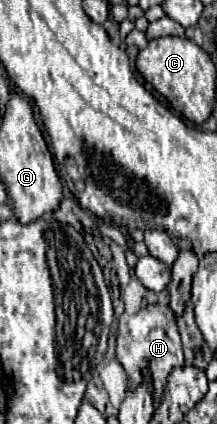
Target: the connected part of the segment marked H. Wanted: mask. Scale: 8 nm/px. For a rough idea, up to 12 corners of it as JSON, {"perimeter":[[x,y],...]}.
{"perimeter":[[168,306],[122,314],[116,360],[128,388],[164,382],[184,366],[176,316]]}

